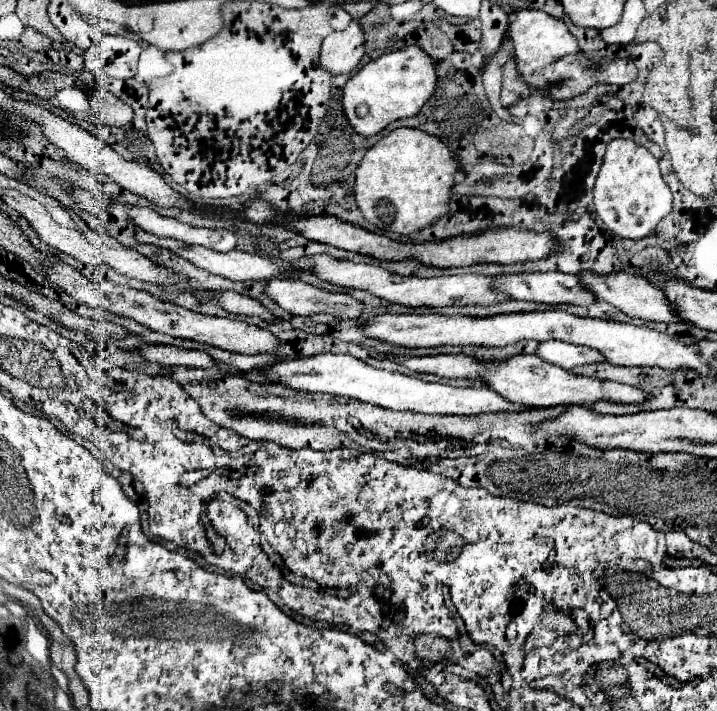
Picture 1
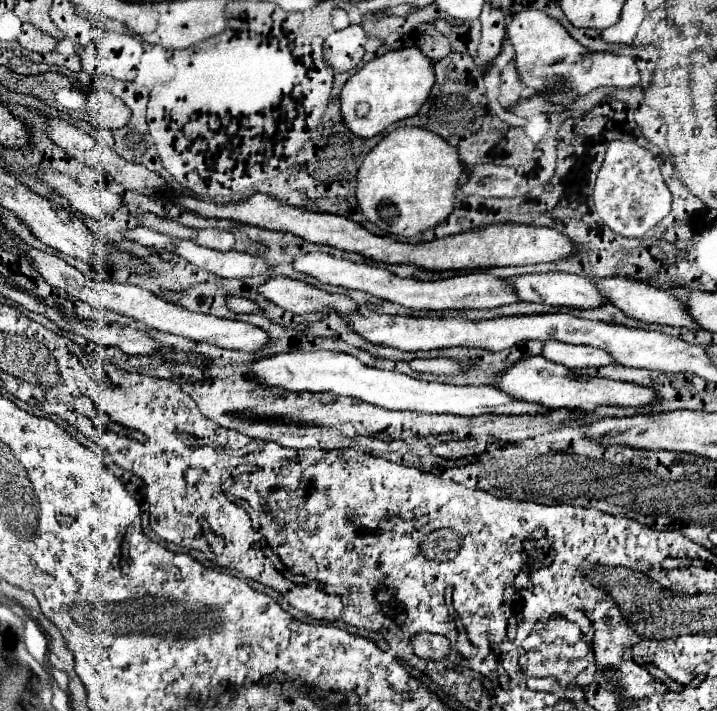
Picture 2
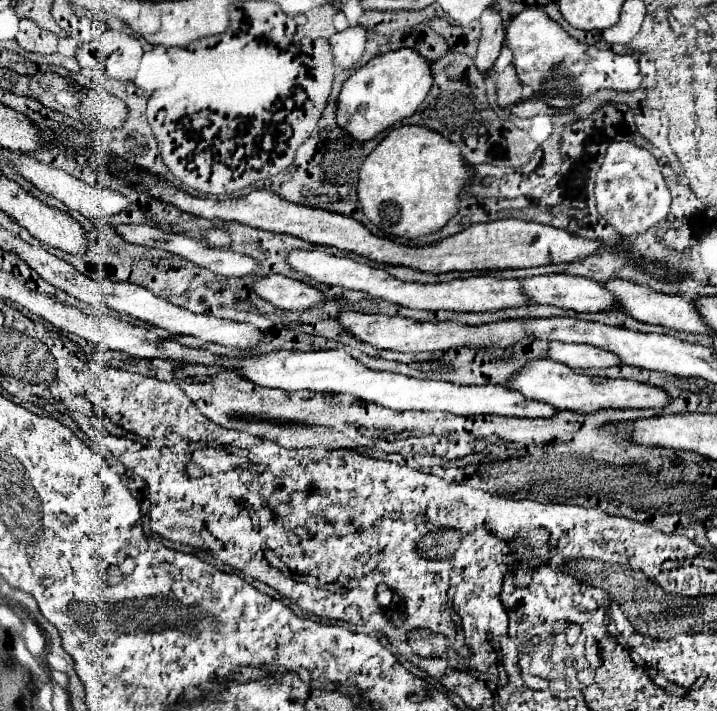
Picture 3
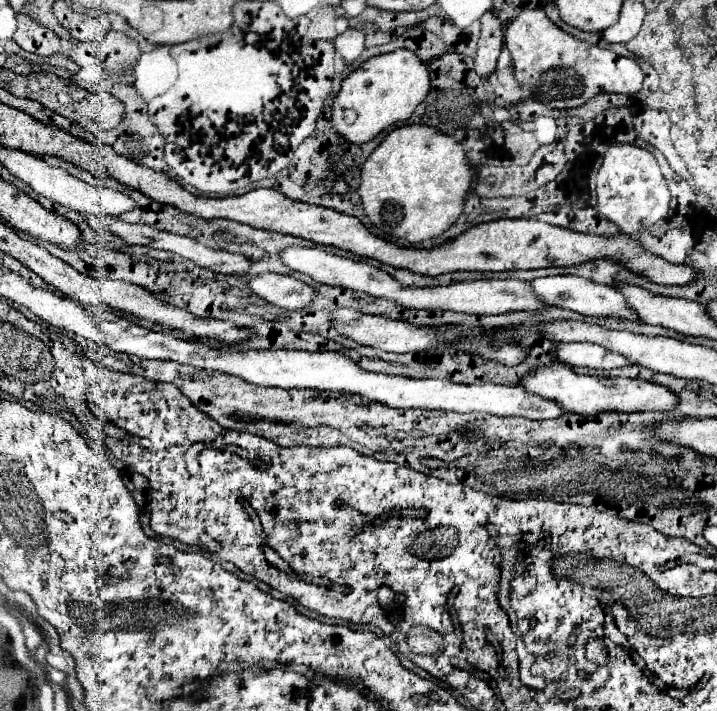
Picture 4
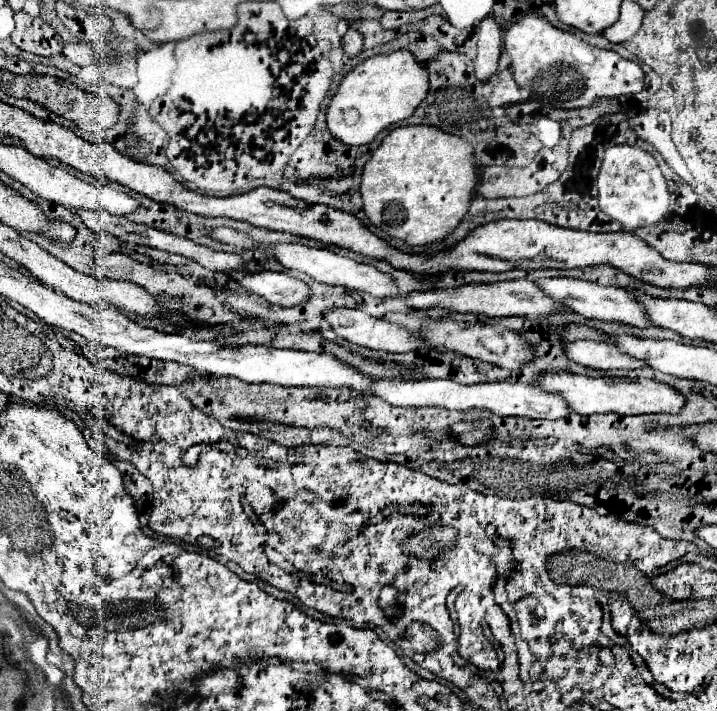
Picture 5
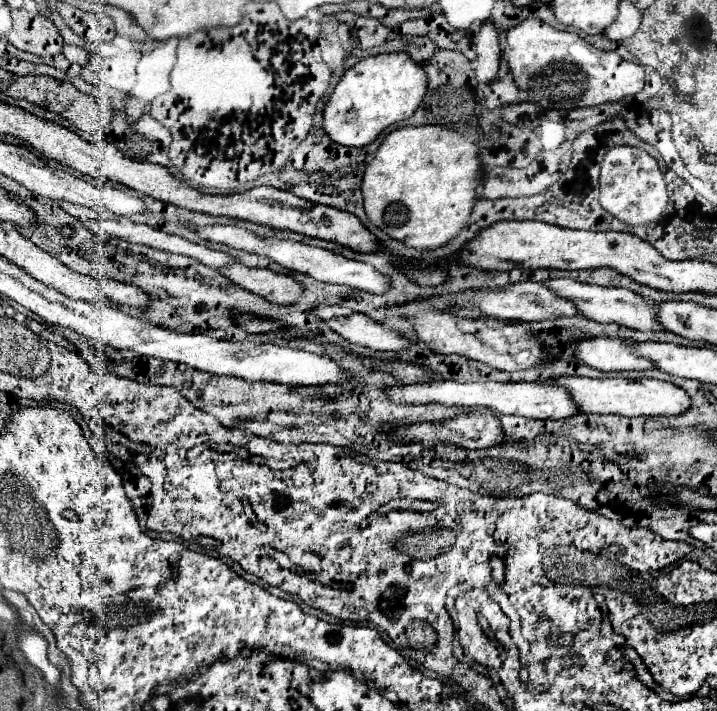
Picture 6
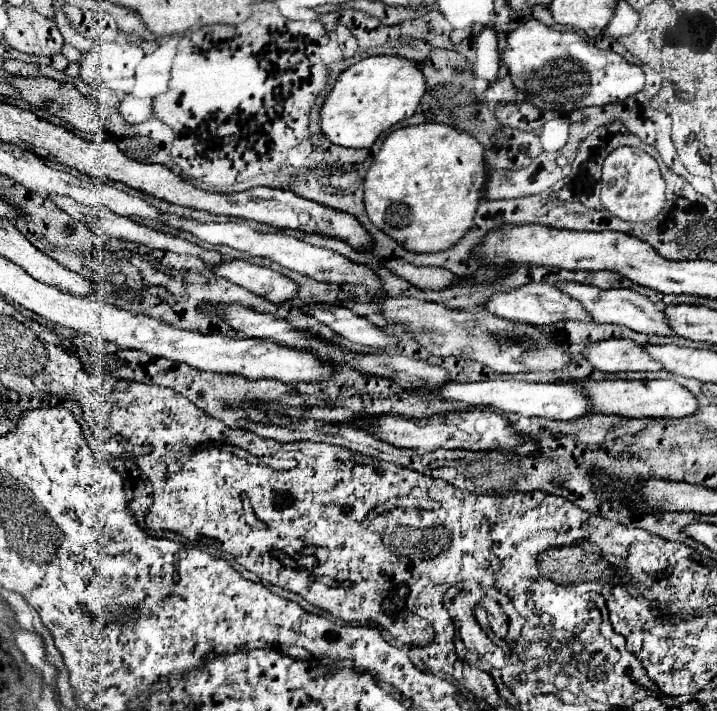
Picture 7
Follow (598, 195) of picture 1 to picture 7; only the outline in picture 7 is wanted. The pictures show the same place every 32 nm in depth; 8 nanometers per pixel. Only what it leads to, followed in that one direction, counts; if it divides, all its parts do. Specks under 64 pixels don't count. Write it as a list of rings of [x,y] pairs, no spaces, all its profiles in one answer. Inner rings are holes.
[[[620,146],[612,150],[602,166],[602,206],[626,222],[650,222],[654,220],[666,202],[666,182],[660,174],[658,162],[644,150]]]

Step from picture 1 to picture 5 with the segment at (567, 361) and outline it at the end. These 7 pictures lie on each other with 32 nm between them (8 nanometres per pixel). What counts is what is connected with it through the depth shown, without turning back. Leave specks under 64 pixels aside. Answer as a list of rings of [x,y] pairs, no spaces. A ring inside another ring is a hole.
[[[578,340],[572,344],[564,344],[562,352],[568,360],[596,370],[614,370],[614,368],[642,368],[644,362],[622,354],[608,342],[590,342]]]

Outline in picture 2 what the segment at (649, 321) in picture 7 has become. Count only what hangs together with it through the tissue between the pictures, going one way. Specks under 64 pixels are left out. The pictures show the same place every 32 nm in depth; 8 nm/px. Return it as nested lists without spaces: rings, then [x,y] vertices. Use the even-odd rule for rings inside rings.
[[[548,272],[504,278],[520,300],[568,308],[596,308],[604,302],[596,286],[578,274]]]

